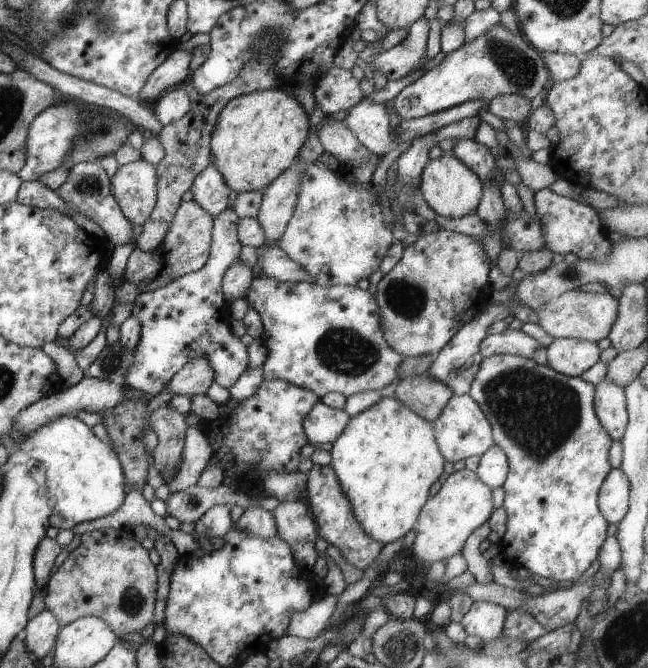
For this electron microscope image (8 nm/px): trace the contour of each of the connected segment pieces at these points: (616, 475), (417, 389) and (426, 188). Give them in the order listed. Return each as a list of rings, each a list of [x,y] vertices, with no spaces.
[[[613,468],[599,487],[596,503],[608,523],[618,523],[629,506],[629,480],[620,468]]]
[[[423,372],[417,376],[398,378],[394,395],[419,418],[430,422],[441,414],[453,392],[445,384],[437,382],[427,372]]]
[[[442,152],[439,157],[430,159],[421,171],[419,189],[423,200],[437,216],[462,218],[476,211],[483,194],[482,184],[479,176],[471,172],[455,155]]]

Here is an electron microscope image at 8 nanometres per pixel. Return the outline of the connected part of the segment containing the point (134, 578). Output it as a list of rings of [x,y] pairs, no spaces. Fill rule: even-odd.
[[[105,528],[81,534],[79,545],[67,553],[59,568],[51,574],[43,587],[45,609],[53,614],[60,627],[82,616],[94,616],[103,620],[120,639],[126,634],[141,632],[151,622],[157,590],[155,566],[149,561],[148,552],[133,536],[120,533],[117,529]]]

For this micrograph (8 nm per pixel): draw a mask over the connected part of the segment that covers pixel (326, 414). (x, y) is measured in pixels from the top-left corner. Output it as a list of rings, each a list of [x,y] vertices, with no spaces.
[[[320,400],[317,401],[317,404],[313,404],[313,408],[305,416],[302,424],[306,440],[313,446],[317,442],[332,443],[343,432],[350,418],[343,409],[329,408]]]

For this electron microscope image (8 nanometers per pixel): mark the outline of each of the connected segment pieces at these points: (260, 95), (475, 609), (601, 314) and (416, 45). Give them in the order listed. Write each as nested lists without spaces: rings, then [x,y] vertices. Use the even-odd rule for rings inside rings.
[[[281,86],[278,90],[263,89],[233,97],[217,115],[210,136],[211,164],[221,172],[223,182],[236,193],[265,188],[274,178],[277,178],[289,164],[305,141],[308,132],[308,117],[301,104],[295,99],[294,90]]]
[[[473,602],[460,620],[461,628],[467,636],[493,640],[501,636],[506,612],[506,609],[493,602]]]
[[[573,289],[557,298],[551,298],[549,302],[545,302],[545,306],[539,306],[539,310],[535,311],[537,324],[552,339],[577,338],[595,343],[609,334],[617,313],[618,301],[610,293],[587,292],[581,289]]]
[[[421,15],[409,25],[407,35],[399,43],[369,60],[377,72],[381,72],[387,80],[397,80],[417,68],[423,68],[429,58],[426,58],[425,42],[429,22],[426,15]]]

